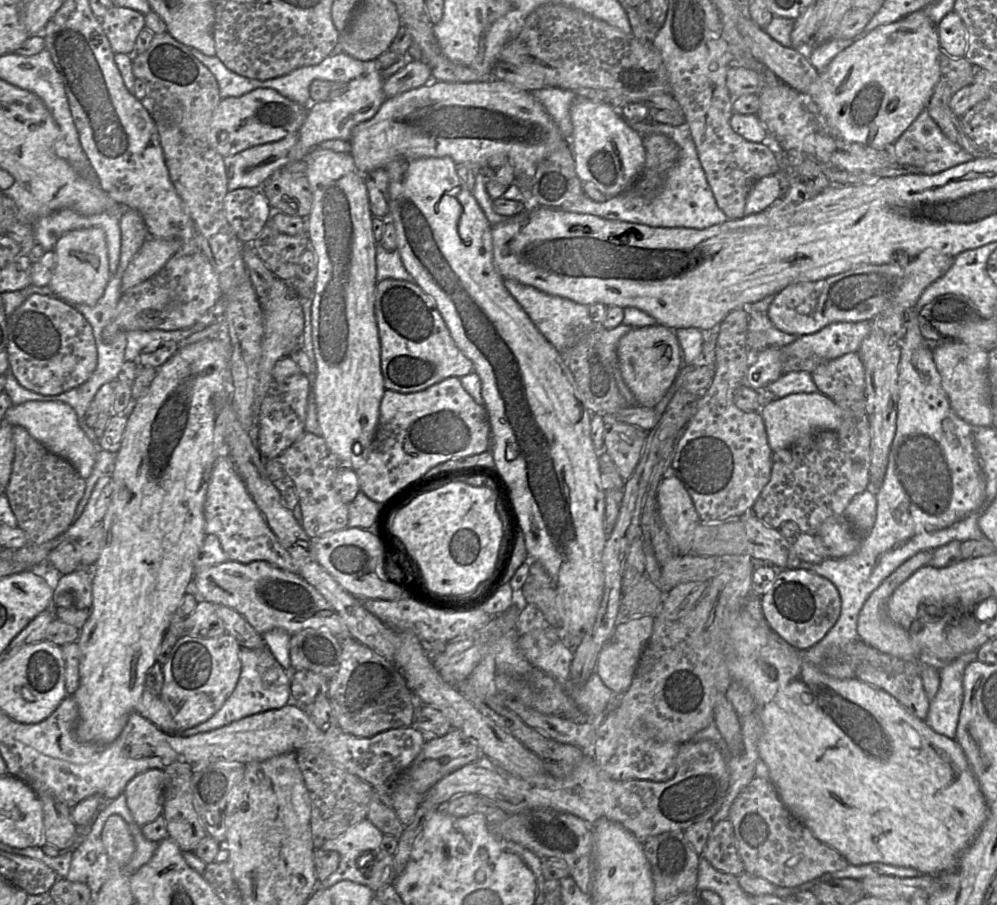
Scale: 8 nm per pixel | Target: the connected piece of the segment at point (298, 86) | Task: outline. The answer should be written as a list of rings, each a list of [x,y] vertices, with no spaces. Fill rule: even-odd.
[[[191,48],[190,51],[215,77],[221,99],[240,97],[253,90],[266,88],[273,89],[282,96],[308,107],[307,117],[296,133],[279,141],[254,146],[235,155],[224,157],[228,191],[240,188],[262,190],[262,186],[273,174],[289,163],[304,160],[314,148],[350,153],[349,141],[353,129],[358,124],[370,120],[387,98],[383,91],[384,79],[381,76],[382,70],[378,66],[377,59],[357,60],[343,52],[335,56],[328,56],[317,65],[297,68],[280,77],[256,80],[232,72],[215,55],[207,56],[195,48]],[[314,80],[344,83],[347,90],[335,98],[312,102],[309,88]]]

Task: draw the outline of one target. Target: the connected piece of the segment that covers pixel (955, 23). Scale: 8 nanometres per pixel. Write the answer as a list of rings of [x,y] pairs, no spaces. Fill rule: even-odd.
[[[954,11],[946,14],[937,25],[940,49],[952,58],[963,58],[967,47],[965,26]]]

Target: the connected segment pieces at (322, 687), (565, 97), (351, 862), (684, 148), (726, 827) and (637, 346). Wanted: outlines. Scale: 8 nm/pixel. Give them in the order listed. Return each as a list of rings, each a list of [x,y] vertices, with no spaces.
[[[309,670],[292,671],[291,673],[291,699],[292,704],[306,707],[319,696],[326,696],[328,679]]]
[[[545,87],[529,92],[541,103],[570,145],[570,139],[573,134],[570,109],[578,98],[576,93],[557,87]]]
[[[367,818],[350,826],[341,835],[326,841],[320,849],[337,851],[340,855],[335,872],[318,883],[317,888],[326,889],[342,880],[368,885],[368,877],[357,866],[358,857],[364,852],[380,849],[383,833]]]
[[[627,121],[627,123],[633,130],[638,132],[642,138],[652,134],[662,134],[671,138],[679,148],[678,158],[674,165],[668,170],[661,192],[654,199],[645,199],[643,195],[637,195],[637,191],[625,191],[617,196],[609,197],[603,202],[594,201],[584,193],[574,203],[561,206],[558,209],[591,214],[609,220],[643,224],[651,227],[705,229],[729,220],[716,203],[701,166],[689,126],[686,122],[679,126],[648,121]]]
[[[728,818],[714,824],[700,856],[721,872],[738,876],[744,871],[733,826]]]
[[[662,324],[634,327],[621,337],[616,353],[622,379],[633,394],[635,403],[649,408],[654,408],[661,401],[682,369],[682,349],[675,332]]]

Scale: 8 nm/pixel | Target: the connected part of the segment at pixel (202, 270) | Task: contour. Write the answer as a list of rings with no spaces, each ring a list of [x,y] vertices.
[[[202,253],[174,254],[150,279],[125,291],[111,322],[102,331],[102,341],[111,343],[117,332],[180,330],[193,326],[221,297],[218,275]]]

